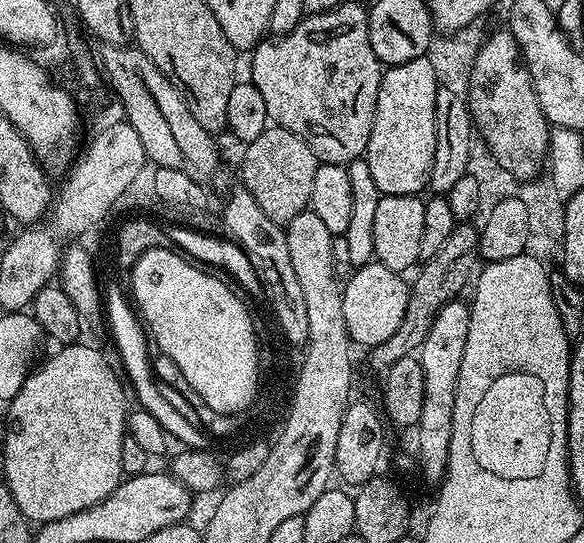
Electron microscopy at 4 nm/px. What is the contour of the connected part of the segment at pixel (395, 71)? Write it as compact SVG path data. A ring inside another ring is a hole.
M427 56L384 69L381 88L377 92L373 132L365 155L380 195L418 195L419 189L424 189L427 173L433 164L435 97L439 87Z

